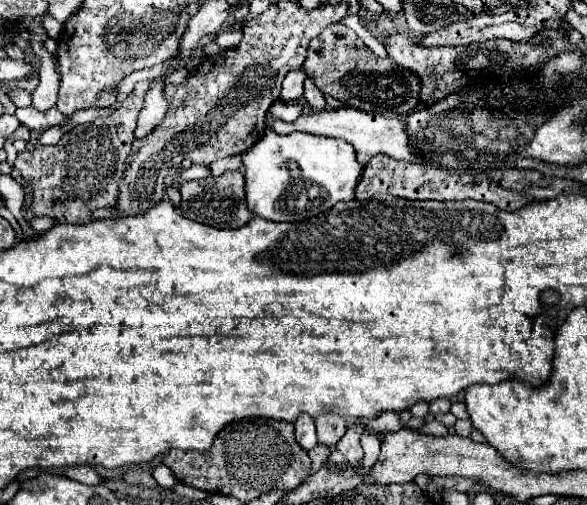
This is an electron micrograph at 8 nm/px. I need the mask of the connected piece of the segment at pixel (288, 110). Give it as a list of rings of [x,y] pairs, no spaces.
[[[275,100],[271,106],[271,114],[283,122],[295,122],[303,112],[303,104],[287,104],[281,100]]]

